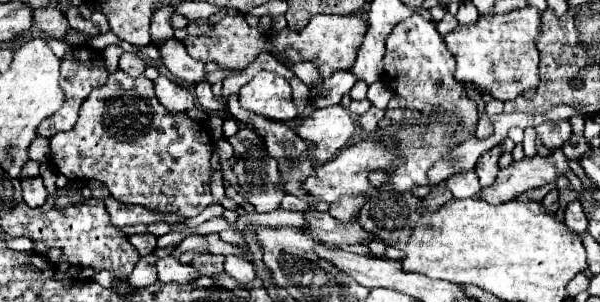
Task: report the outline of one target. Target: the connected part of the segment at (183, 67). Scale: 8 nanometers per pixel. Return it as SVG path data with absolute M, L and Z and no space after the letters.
M173 38L173 40L167 40L165 44L159 44L157 48L161 52L163 64L171 70L173 76L177 76L189 84L197 84L205 78L205 74L207 74L205 64L201 60L193 60L187 54L183 42Z

